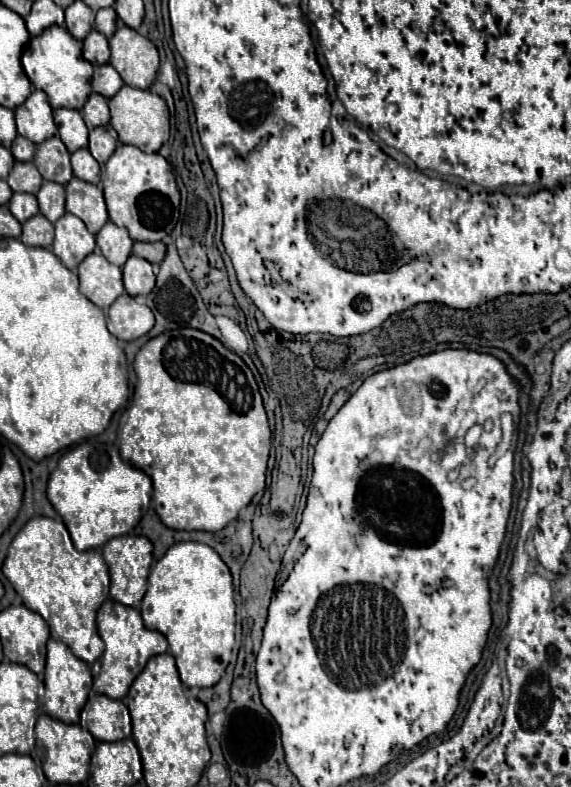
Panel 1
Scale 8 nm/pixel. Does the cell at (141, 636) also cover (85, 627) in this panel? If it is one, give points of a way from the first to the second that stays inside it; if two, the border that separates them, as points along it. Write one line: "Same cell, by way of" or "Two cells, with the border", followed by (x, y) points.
Two cells, with the border (90, 666), (101, 657), (105, 650), (105, 644), (99, 635), (96, 624), (98, 610), (108, 598), (113, 599)

